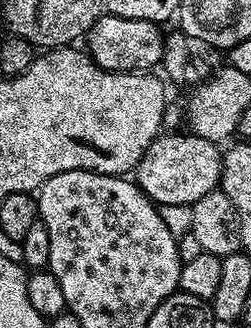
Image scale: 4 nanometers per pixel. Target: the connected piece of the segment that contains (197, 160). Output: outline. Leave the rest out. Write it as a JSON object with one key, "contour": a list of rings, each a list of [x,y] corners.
{"contour":[[[192,134],[165,135],[157,135],[151,146],[147,146],[135,169],[135,183],[158,206],[192,206],[199,202],[199,198],[203,198],[203,194],[211,194],[220,185],[222,149],[214,141],[204,140]]]}

